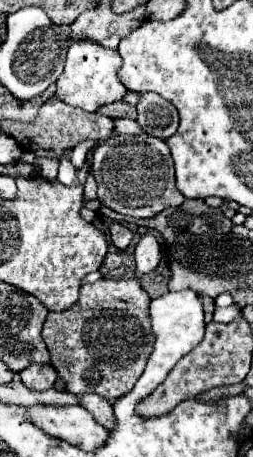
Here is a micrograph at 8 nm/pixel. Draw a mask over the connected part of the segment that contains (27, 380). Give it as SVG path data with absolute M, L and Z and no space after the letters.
M30 365L20 373L20 381L34 391L46 391L52 389L56 381L56 371L52 365Z

